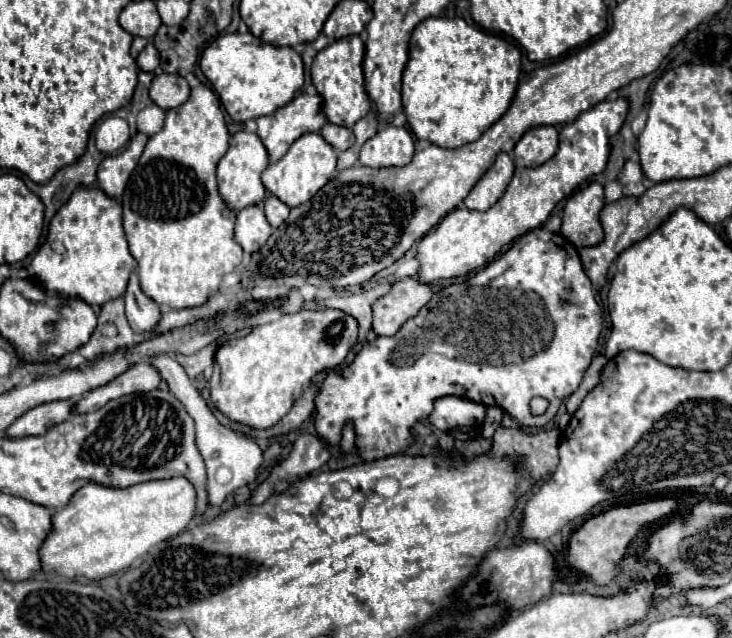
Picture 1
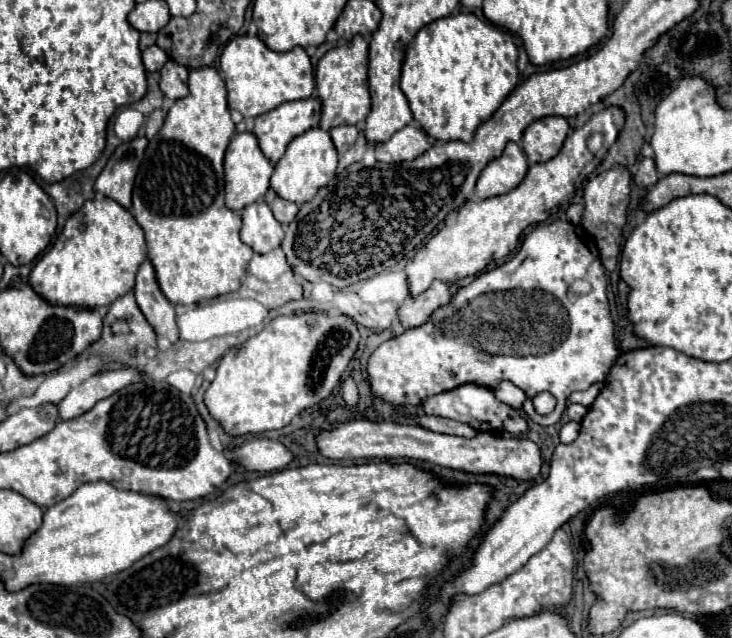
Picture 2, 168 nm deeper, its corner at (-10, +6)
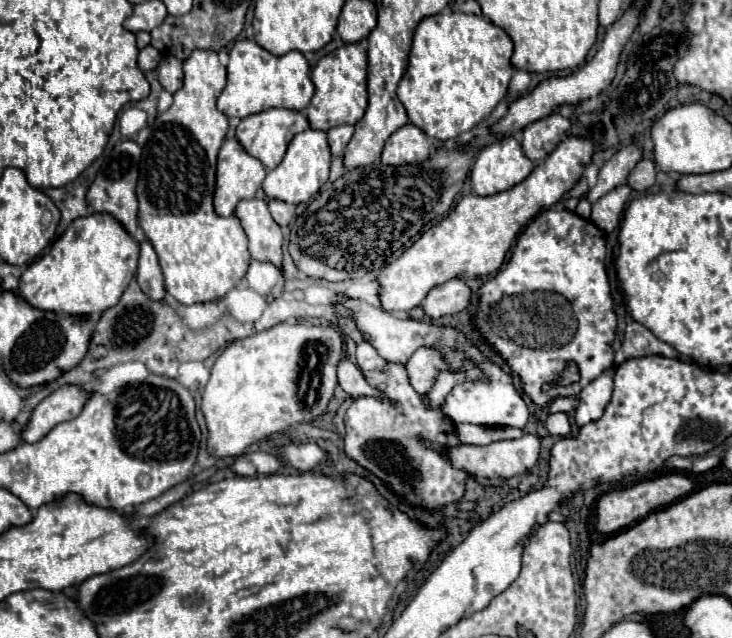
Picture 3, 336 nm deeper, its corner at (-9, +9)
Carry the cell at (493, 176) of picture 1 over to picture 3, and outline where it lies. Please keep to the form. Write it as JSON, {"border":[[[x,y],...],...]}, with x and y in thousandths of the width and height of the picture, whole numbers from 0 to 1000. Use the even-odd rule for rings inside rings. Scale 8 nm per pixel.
{"border":[[[699,213],[686,216],[683,223],[672,223],[653,238],[642,270],[645,298],[653,307],[689,301],[713,285],[727,263],[730,254],[716,245],[710,223]]]}

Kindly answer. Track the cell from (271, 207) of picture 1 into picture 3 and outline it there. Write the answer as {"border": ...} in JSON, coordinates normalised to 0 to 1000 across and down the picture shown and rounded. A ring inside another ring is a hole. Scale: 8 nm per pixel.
{"border":[[[366,313],[366,326],[369,326],[372,342],[383,354],[391,354],[402,342],[402,335],[404,335],[404,323],[393,320],[393,317],[385,317],[385,313]]]}

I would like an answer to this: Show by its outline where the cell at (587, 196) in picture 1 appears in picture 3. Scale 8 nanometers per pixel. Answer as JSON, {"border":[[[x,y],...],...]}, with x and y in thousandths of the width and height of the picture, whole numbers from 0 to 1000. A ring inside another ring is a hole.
{"border":[[[869,226],[855,229],[844,235],[817,270],[817,285],[814,292],[803,301],[803,317],[811,320],[817,310],[831,304],[833,298],[852,292],[858,285],[858,273],[869,260],[869,254],[877,248],[877,238]]]}

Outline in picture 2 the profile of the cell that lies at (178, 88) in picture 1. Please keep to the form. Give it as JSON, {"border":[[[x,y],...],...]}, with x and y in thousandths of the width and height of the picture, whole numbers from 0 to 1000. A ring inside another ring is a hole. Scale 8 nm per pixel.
{"border":[[[228,96],[220,108],[220,127],[217,127],[217,136],[220,143],[231,152],[231,155],[247,155],[258,146],[255,139],[255,105],[239,99],[239,96]]]}

